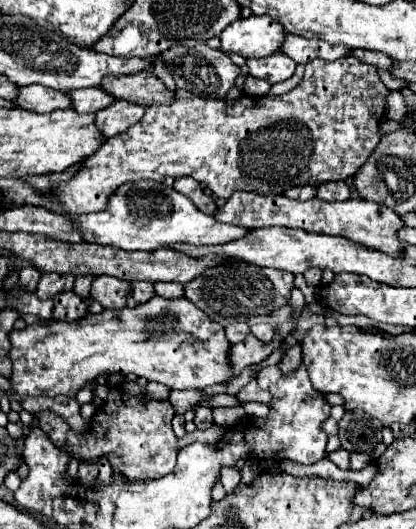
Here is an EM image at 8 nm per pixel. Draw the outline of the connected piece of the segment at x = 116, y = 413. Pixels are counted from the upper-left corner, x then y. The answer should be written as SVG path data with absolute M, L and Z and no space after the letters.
M115 388L113 392L109 392L107 398L113 398L113 402L103 402L95 410L91 418L91 430L85 434L71 430L69 424L51 410L39 412L39 428L49 436L49 440L57 448L77 458L77 462L99 462L101 456L107 456L113 470L131 482L167 476L175 468L179 452L177 436L171 430L171 420L175 416L171 402L141 402L141 398L127 396Z

